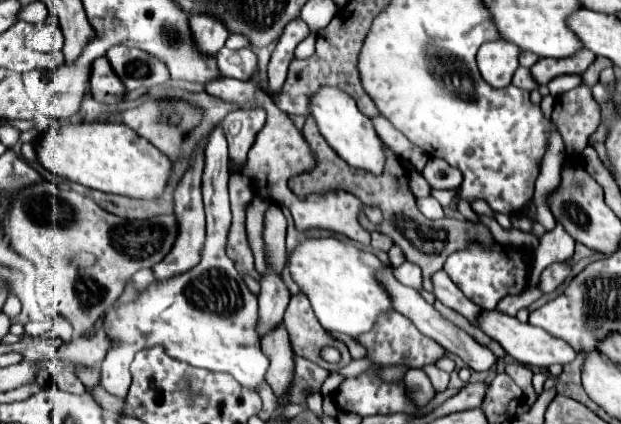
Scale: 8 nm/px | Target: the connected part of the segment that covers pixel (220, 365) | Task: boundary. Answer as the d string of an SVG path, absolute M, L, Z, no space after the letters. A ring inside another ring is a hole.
M221 121L209 131L203 155L205 169L201 193L207 215L207 241L201 263L191 271L173 277L173 281L149 285L133 303L121 305L105 315L105 331L115 341L115 345L101 363L99 385L113 397L127 397L131 385L131 359L139 349L151 345L163 345L171 357L193 367L231 373L243 387L251 391L255 391L265 381L269 359L261 349L261 339L257 333L257 297L249 291L249 287L237 273L235 263L225 253L231 209L227 195L227 139Z

